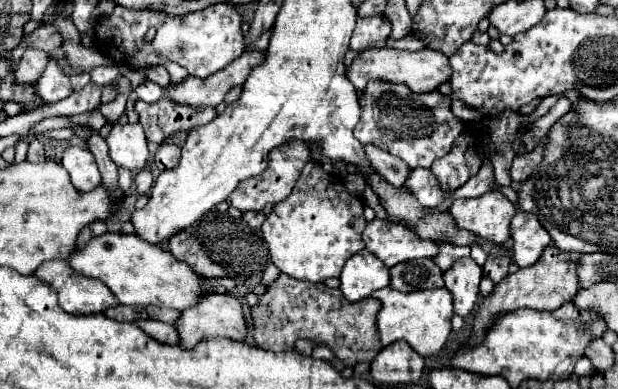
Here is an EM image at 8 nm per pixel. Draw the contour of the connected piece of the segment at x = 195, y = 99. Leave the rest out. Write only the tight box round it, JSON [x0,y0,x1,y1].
[165,51,265,107]

